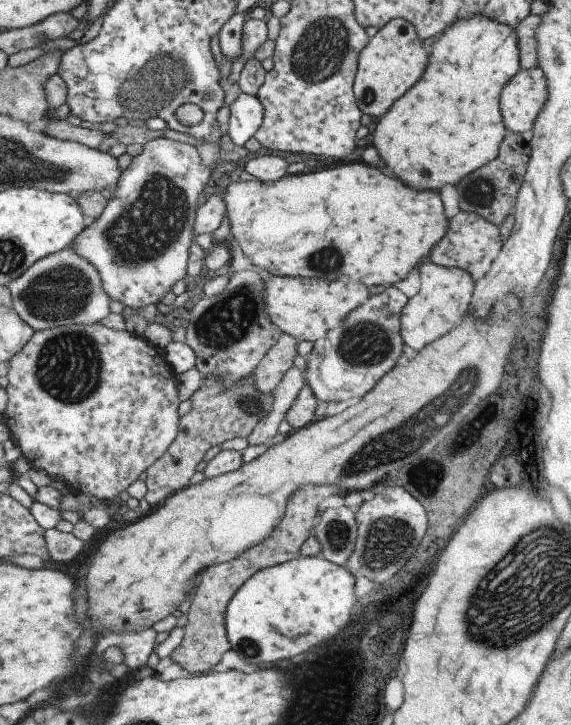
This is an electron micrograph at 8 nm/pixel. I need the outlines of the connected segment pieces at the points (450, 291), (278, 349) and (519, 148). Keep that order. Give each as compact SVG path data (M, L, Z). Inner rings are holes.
M425 264L423 268L419 268L419 280L421 280L419 292L407 300L399 318L401 320L399 334L403 344L417 352L421 352L427 344L451 332L461 322L461 318L467 314L473 294L473 278L469 276L469 272L461 268L441 268L435 264Z
M283 334L281 340L269 350L269 354L263 358L259 368L253 372L257 376L259 392L273 394L283 384L287 372L293 370L299 342L301 340L291 334Z
M507 132L501 146L499 146L497 158L491 160L489 164L485 164L483 168L467 174L463 180L459 180L459 184L457 184L459 210L479 214L487 222L491 222L499 228L515 208L519 190L521 190L523 180L525 180L529 158L531 158L531 144L523 142L521 136Z

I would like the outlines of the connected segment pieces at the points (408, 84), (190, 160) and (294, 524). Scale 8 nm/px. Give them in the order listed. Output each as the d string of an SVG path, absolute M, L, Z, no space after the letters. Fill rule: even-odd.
M401 18L385 24L385 28L371 38L371 44L367 44L359 58L359 78L355 82L359 106L365 114L381 120L385 116L383 112L389 112L389 106L393 106L425 74L429 58L427 52L421 48L419 40L421 38L417 36L415 26Z
M157 138L143 146L143 154L133 158L131 166L123 172L115 198L109 202L109 208L93 222L87 224L87 230L71 244L71 248L87 258L101 274L105 292L119 300L123 306L141 310L145 306L157 304L163 300L173 286L189 276L191 248L195 244L195 220L199 196L211 180L211 170L203 164L203 154L193 144L173 142L169 138Z
M313 486L311 488L299 488L289 502L287 514L283 518L283 524L259 546L247 550L239 560L233 560L229 564L219 564L207 568L207 572L201 574L201 586L197 588L195 600L191 602L191 608L187 612L187 626L183 628L185 638L177 650L171 652L173 660L179 662L183 668L187 668L189 676L205 676L209 672L215 672L215 668L221 664L223 656L233 650L229 630L227 630L227 610L231 606L231 600L239 594L239 590L245 586L245 582L271 566L279 566L285 562L295 560L301 554L301 546L307 544L309 536L315 536L311 530L315 524L315 518L321 516L319 504L333 496L339 494L339 488L335 486Z

